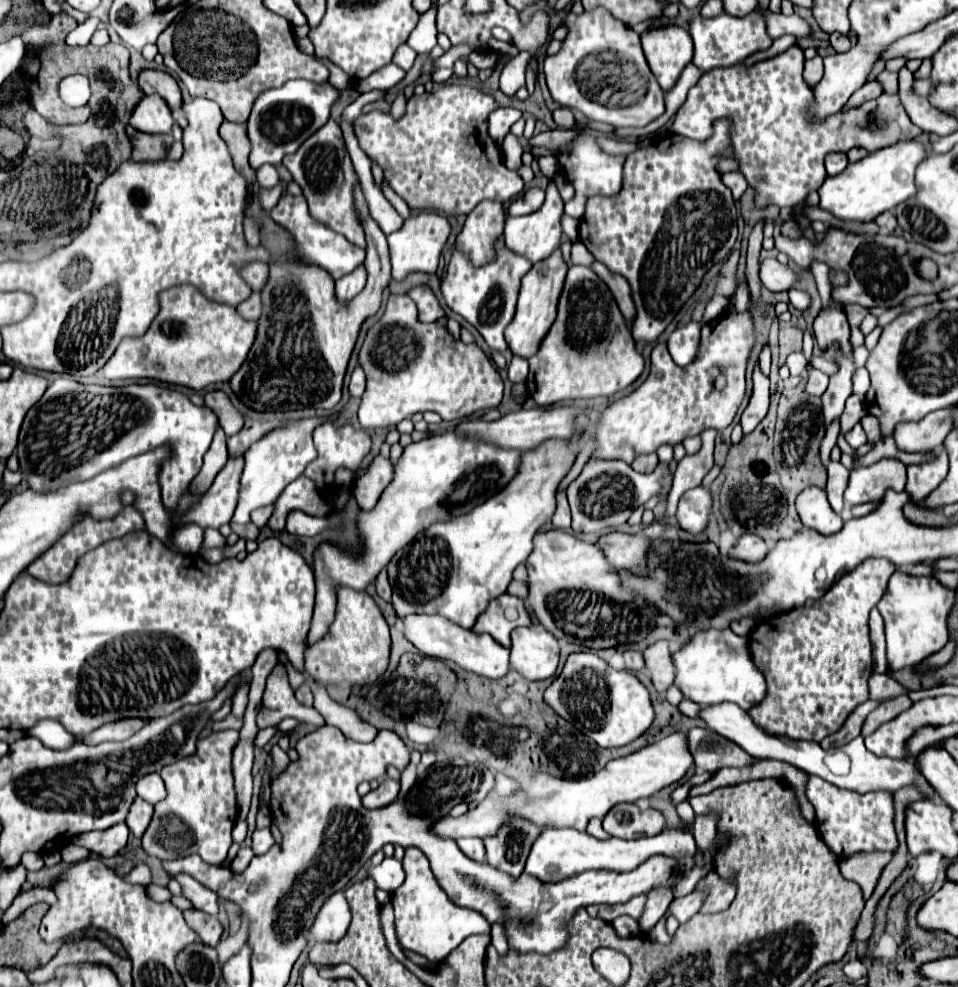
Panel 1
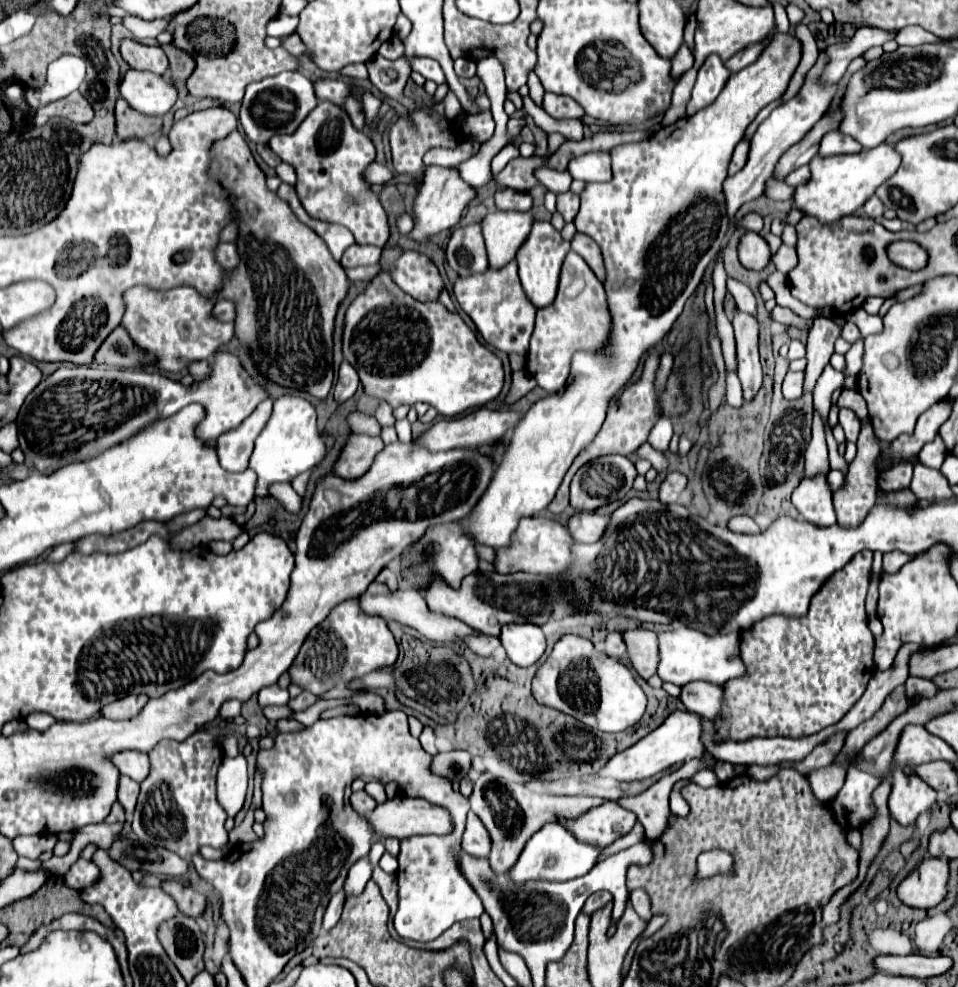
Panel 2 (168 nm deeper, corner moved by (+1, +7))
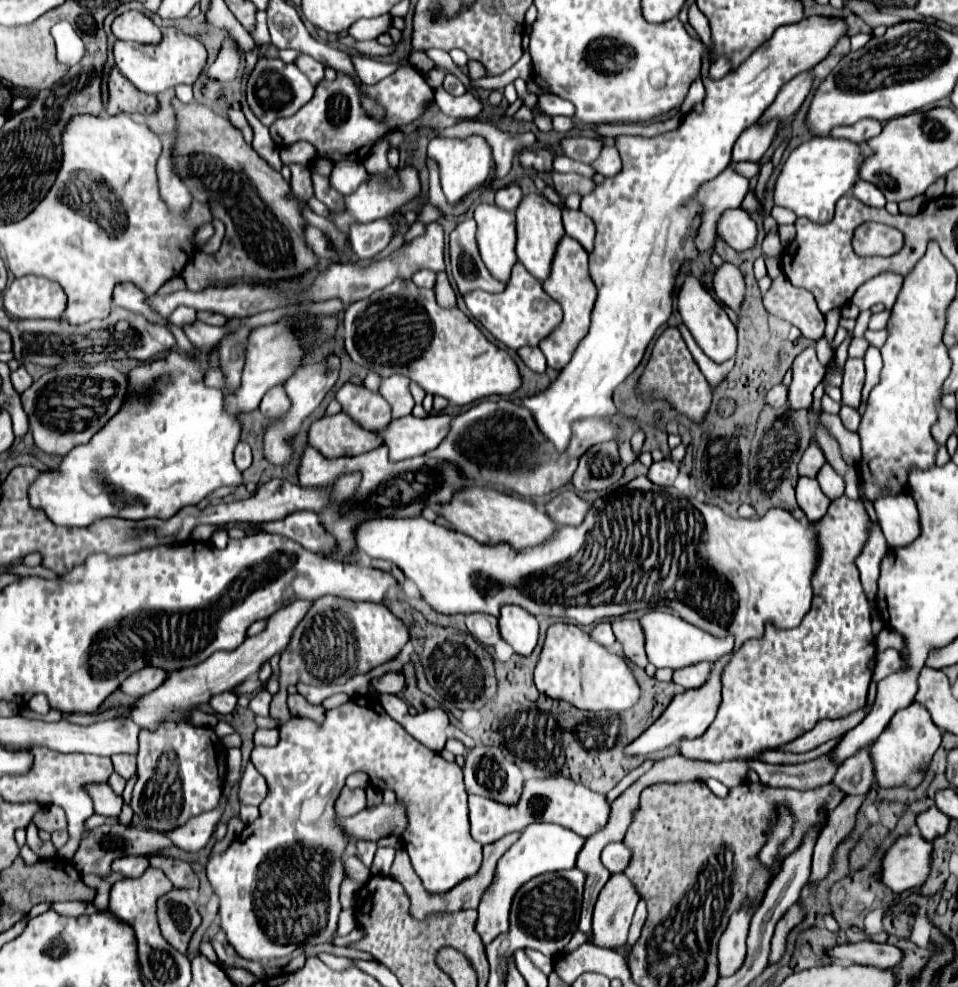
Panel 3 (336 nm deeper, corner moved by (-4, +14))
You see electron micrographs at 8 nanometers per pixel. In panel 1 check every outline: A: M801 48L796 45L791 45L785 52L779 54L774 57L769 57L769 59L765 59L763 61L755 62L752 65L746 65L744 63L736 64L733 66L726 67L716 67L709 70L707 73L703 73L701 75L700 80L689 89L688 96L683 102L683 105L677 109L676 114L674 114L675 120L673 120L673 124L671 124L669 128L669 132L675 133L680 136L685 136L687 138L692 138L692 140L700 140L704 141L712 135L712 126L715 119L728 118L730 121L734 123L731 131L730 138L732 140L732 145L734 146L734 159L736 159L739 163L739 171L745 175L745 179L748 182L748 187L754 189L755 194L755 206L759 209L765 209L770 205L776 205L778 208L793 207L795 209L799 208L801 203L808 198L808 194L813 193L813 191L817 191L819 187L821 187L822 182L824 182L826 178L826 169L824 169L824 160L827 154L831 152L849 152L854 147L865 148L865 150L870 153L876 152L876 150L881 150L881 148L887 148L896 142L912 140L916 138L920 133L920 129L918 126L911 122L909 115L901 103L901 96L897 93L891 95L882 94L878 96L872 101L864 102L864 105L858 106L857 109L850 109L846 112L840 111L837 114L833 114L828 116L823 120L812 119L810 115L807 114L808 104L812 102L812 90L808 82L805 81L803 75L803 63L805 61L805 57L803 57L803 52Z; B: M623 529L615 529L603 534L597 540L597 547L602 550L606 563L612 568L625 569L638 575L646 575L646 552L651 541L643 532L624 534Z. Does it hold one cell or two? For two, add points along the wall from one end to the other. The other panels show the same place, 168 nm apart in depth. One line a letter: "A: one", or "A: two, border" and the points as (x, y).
A: one
B: one

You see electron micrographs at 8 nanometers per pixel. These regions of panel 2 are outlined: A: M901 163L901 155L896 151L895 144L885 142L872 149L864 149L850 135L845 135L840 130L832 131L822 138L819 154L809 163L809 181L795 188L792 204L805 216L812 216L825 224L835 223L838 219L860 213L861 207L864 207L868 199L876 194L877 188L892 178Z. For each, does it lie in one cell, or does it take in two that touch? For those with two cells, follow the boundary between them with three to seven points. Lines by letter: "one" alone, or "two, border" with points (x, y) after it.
A: two, border (862, 150), (853, 153), (833, 154), (831, 156), (818, 154)

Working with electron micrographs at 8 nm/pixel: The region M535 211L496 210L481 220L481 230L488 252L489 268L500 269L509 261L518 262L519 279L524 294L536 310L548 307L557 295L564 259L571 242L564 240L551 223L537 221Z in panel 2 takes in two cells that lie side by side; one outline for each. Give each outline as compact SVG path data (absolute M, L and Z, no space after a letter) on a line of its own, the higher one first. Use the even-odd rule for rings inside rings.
M496 210L481 220L489 268L500 269L515 260L519 247L528 240L536 224L534 212Z
M539 220L532 227L528 240L519 247L515 261L518 262L521 287L536 310L548 307L556 298L562 265L570 250L571 242L564 240L551 223Z

